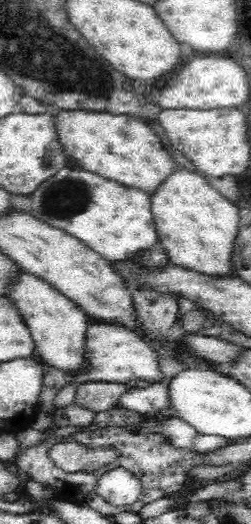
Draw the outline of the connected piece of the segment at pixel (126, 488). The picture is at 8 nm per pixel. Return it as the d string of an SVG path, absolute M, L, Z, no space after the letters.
M117 465L103 472L97 483L97 493L113 505L126 506L135 503L142 486L124 465Z

